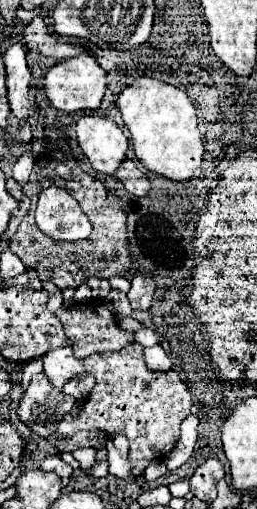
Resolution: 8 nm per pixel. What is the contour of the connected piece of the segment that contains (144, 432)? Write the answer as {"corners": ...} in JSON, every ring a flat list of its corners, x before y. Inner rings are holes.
{"corners":[[128,343,118,353,96,353,84,359,86,371,96,379,94,389,78,417,66,415,56,431,70,437,78,429,100,429,104,433,120,432,128,435,132,457,132,471,142,475,146,465,170,453,180,437,180,423,190,415,192,395,176,371,152,373,144,367,142,347]]}

